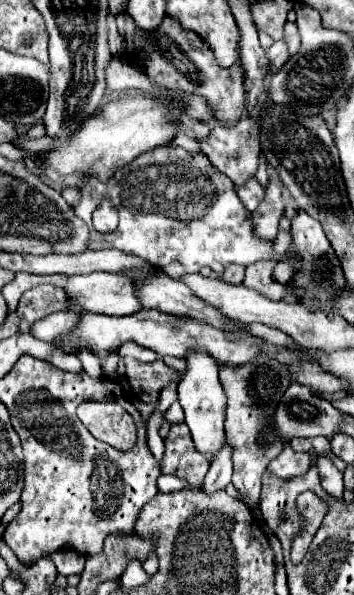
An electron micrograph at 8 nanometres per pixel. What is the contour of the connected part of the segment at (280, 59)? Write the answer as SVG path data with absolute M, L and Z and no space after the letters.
M273 42L273 46L271 48L267 48L265 50L267 52L267 60L271 60L271 68L275 68L275 72L287 62L287 58L289 58L289 54L287 54L287 46L285 46L285 42Z

